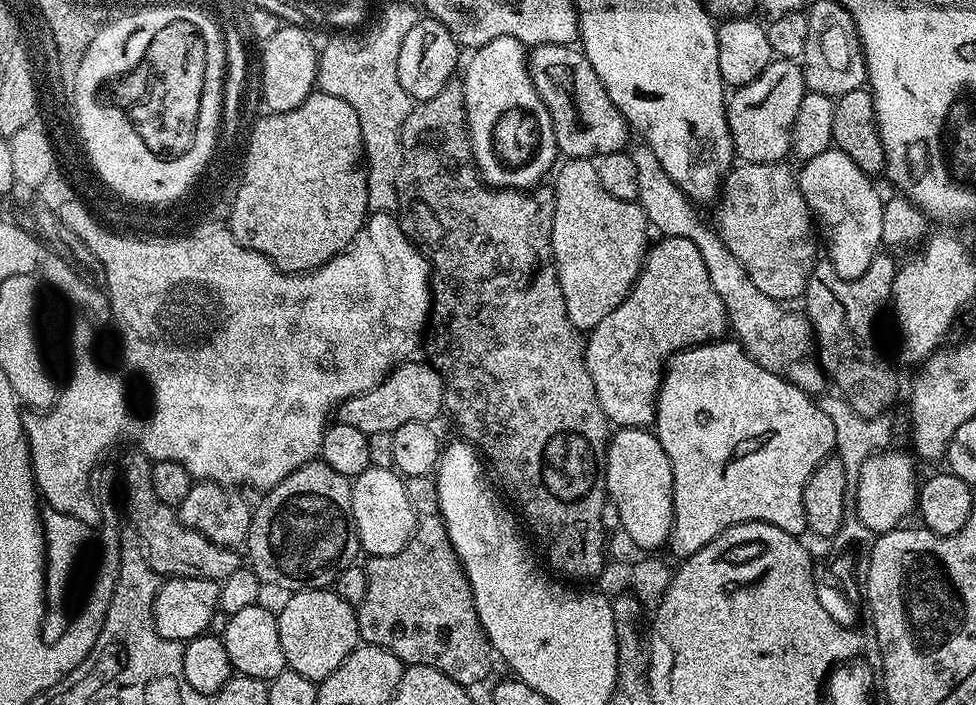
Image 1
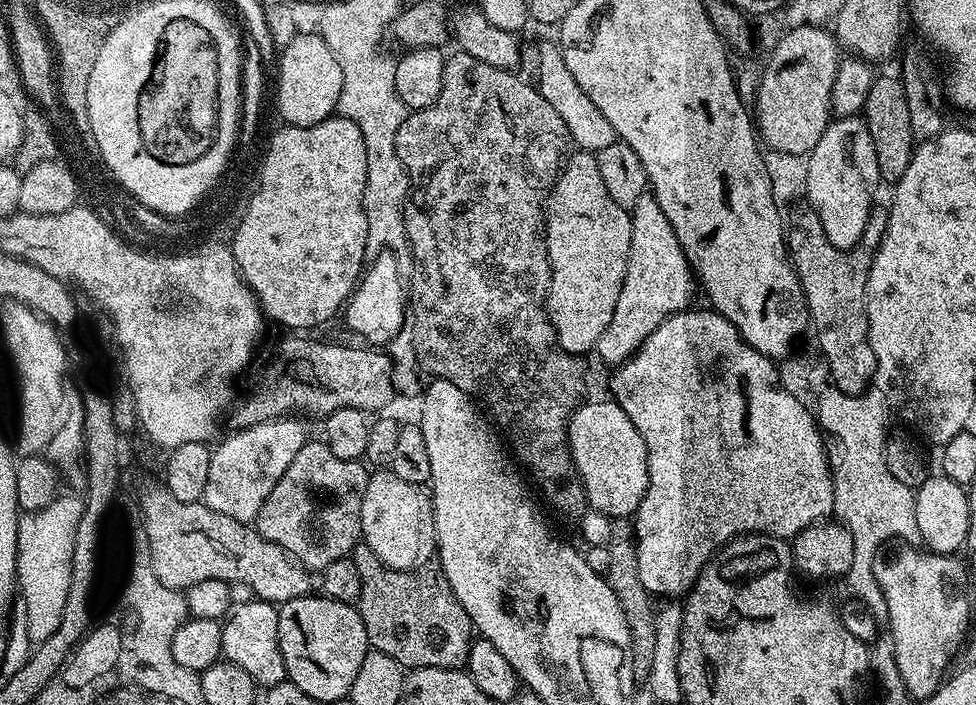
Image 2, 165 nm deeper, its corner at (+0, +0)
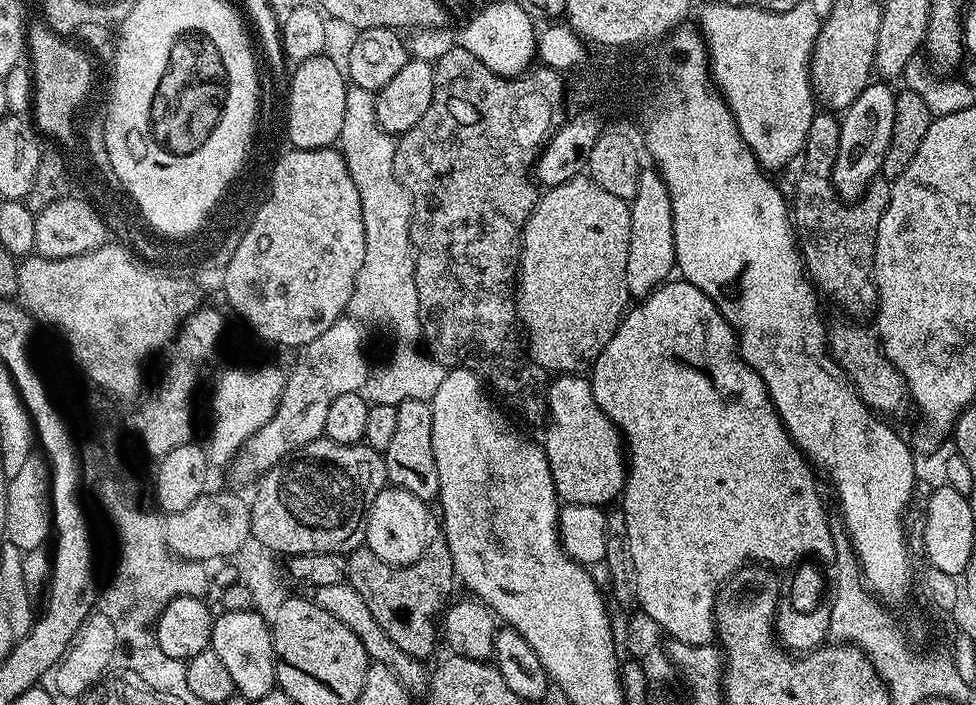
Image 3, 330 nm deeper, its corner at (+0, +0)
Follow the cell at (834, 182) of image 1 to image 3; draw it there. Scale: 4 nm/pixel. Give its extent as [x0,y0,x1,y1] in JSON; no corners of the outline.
[832,82,896,202]

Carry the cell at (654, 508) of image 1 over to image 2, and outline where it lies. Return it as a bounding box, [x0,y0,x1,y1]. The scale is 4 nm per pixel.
[568,400,648,518]

